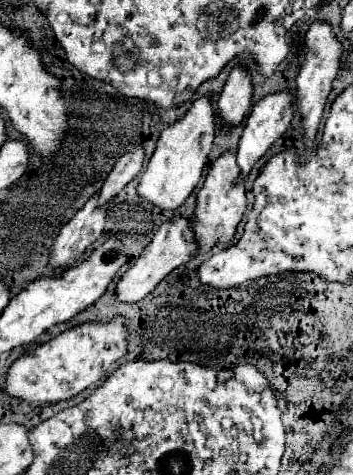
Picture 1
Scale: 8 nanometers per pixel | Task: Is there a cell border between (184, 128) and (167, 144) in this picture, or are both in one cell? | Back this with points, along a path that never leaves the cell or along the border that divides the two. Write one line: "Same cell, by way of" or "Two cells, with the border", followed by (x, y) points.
Same cell, by way of (177, 136)

